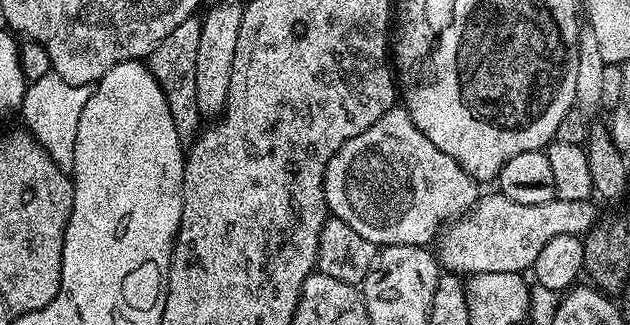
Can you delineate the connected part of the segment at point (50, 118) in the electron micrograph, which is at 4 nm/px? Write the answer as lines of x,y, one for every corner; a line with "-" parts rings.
48,72
45,77
31,82
24,91
22,114
27,132
54,159
58,168
70,171
74,167
74,139
78,131
78,119
82,119
82,107
90,99
92,89
87,85
71,85
66,79

